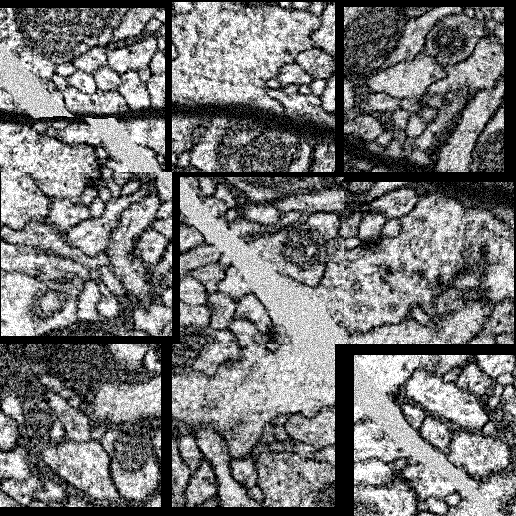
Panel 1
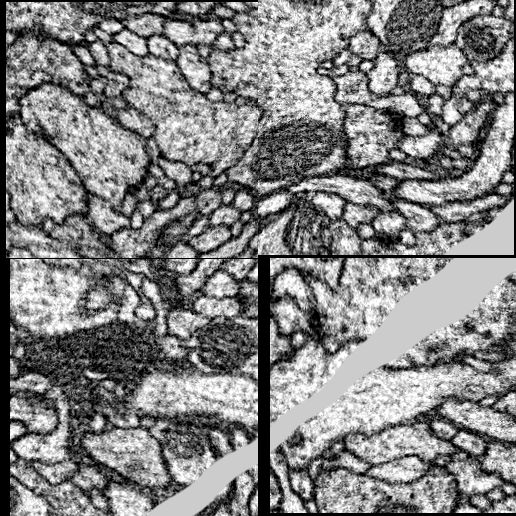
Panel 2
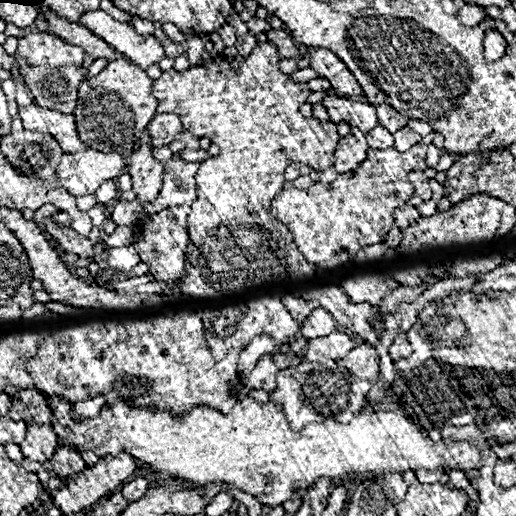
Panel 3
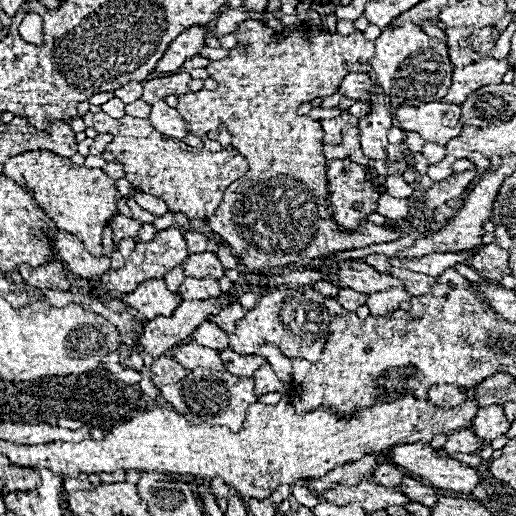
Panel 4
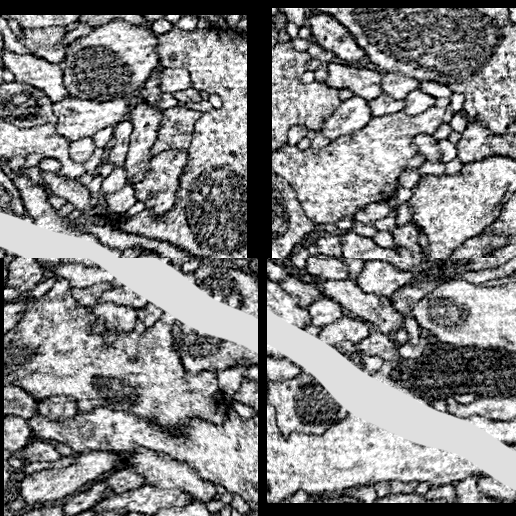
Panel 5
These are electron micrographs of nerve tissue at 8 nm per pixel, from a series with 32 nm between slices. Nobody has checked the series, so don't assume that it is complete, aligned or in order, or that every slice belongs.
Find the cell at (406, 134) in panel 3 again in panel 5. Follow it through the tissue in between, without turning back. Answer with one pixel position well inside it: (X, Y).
(417, 102)

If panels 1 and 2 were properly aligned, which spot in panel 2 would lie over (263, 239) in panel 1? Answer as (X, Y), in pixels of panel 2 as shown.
(268, 229)

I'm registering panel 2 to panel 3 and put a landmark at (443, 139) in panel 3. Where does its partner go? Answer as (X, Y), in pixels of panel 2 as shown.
(86, 32)

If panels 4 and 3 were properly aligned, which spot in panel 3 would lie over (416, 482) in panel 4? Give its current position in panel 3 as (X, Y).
(110, 500)

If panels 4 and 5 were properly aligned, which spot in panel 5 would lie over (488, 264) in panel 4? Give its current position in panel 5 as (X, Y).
(28, 275)

